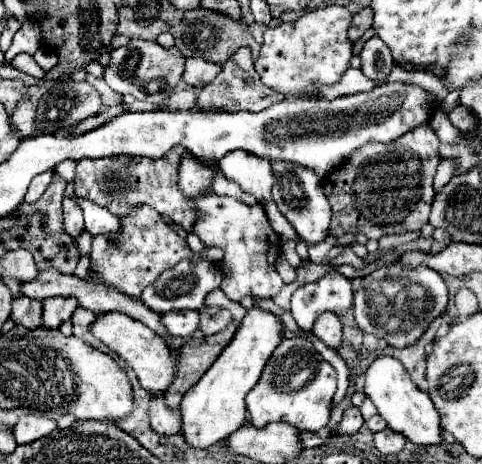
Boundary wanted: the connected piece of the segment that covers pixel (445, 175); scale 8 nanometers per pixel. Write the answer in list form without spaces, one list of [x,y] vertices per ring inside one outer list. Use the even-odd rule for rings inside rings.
[[[444,158],[440,160],[438,164],[438,170],[436,170],[436,176],[434,176],[434,190],[442,190],[442,186],[456,174],[456,162],[452,162],[450,158]]]

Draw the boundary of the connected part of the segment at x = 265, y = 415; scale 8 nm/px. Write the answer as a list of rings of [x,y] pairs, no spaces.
[[[290,338],[284,340],[268,360],[260,382],[246,396],[246,408],[254,426],[266,426],[268,422],[288,422],[298,430],[318,432],[330,420],[330,400],[334,392],[334,366],[326,362],[308,340]]]

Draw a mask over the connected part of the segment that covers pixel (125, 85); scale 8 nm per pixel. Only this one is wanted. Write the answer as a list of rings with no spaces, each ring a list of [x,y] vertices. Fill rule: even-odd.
[[[130,40],[126,46],[112,50],[112,60],[106,66],[106,70],[104,70],[104,76],[106,76],[106,84],[114,92],[132,94],[136,100],[148,100],[148,102],[164,106],[164,102],[170,96],[170,90],[182,78],[184,62],[186,62],[186,58],[180,54],[180,50],[176,50],[176,46],[166,50],[154,40]],[[152,80],[164,80],[166,82],[166,90],[158,90],[154,94],[148,94],[146,92],[146,84],[152,82]]]

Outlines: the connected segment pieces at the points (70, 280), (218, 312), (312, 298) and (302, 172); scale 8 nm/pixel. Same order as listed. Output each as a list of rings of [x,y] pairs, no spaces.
[[[42,270],[34,282],[22,284],[22,294],[28,296],[28,298],[36,298],[36,300],[44,300],[44,298],[48,298],[48,296],[62,296],[62,298],[72,296],[72,298],[78,300],[78,304],[80,304],[82,308],[86,308],[86,310],[90,310],[90,312],[94,312],[94,314],[104,314],[104,312],[112,312],[112,310],[124,312],[124,314],[128,314],[132,320],[140,320],[140,322],[146,324],[150,330],[154,330],[158,336],[162,336],[164,342],[168,344],[168,348],[172,348],[172,352],[176,352],[178,348],[184,346],[184,338],[176,338],[176,336],[168,334],[168,330],[164,330],[164,324],[160,322],[160,314],[148,310],[138,298],[128,298],[128,296],[124,296],[124,294],[118,294],[116,290],[112,290],[112,288],[108,288],[108,286],[104,286],[104,284],[98,284],[98,282],[94,282],[94,280],[82,280],[82,278],[74,276],[74,274],[72,274],[72,276],[58,274],[58,270]]]
[[[202,308],[200,316],[200,330],[204,336],[212,336],[234,322],[232,314],[224,308]]]
[[[332,266],[326,276],[316,282],[300,286],[292,294],[292,316],[300,328],[310,330],[314,320],[324,312],[342,313],[353,304],[350,280]]]
[[[272,162],[276,184],[272,188],[274,200],[286,220],[292,224],[296,234],[308,244],[320,244],[330,234],[330,218],[332,210],[322,190],[322,180],[312,174],[312,170],[304,166],[288,166],[286,162]]]

